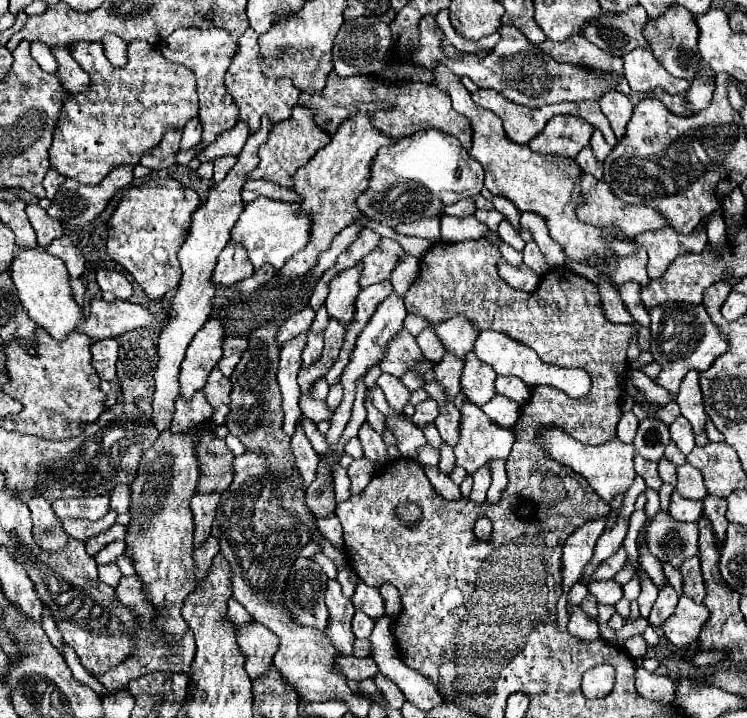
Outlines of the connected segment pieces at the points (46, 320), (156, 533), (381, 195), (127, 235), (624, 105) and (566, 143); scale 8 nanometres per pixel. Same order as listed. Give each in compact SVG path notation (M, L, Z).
M19 250L19 254L15 256L13 264L11 264L11 278L17 286L19 292L19 300L25 308L25 312L29 314L29 318L45 328L53 340L63 342L81 322L83 312L77 306L77 302L73 300L71 294L71 286L69 286L69 274L67 268L63 266L63 260L47 254L45 250Z
M195 428L185 434L173 434L171 430L161 432L159 442L155 442L155 446L151 450L147 450L147 454L143 454L139 474L137 474L135 482L131 484L133 500L131 500L131 522L127 526L127 538L125 538L127 540L125 554L129 554L133 558L135 572L143 580L145 592L147 592L149 600L153 602L155 610L159 612L157 626L163 628L165 632L169 632L175 640L179 640L187 630L187 622L183 622L183 616L181 616L181 606L183 606L185 598L197 586L195 562L193 562L195 524L193 524L193 512L191 512L189 502L197 494L197 482L201 476L197 454L195 454L195 446L201 438L203 438L203 428Z
M423 130L419 134L413 134L411 138L401 138L395 142L395 146L379 150L373 166L371 166L371 186L367 188L367 194L359 196L359 210L363 214L379 224L385 224L389 228L395 228L403 222L415 222L423 218L441 218L443 208L449 204L455 204L463 198L471 198L479 194L483 188L483 166L469 156L467 150L459 144L457 138L451 134L443 134L441 130Z
M155 178L143 182L141 186L127 188L123 200L113 212L109 220L107 252L135 278L149 298L161 300L179 286L181 268L177 252L181 242L187 238L191 214L199 208L199 204L199 194L181 182L173 178Z
M607 92L599 98L599 104L601 104L601 110L603 114L607 116L613 132L617 138L621 138L625 134L625 126L627 122L631 120L631 112L633 112L633 104L629 102L629 98L621 92Z
M555 116L547 122L541 134L537 134L531 142L531 150L539 150L541 154L567 154L577 156L589 144L593 134L593 126L575 116Z

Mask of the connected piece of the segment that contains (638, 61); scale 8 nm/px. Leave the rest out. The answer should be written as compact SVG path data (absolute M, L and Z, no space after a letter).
M635 48L627 54L625 60L625 78L629 80L631 90L651 92L653 88L663 88L669 94L683 94L689 88L687 80L671 76L653 56L649 48Z

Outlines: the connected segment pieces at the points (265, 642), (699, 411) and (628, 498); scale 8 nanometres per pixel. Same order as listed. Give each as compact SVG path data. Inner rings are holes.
M255 622L239 628L239 646L247 656L247 676L251 680L257 680L271 668L273 656L279 648L279 638L271 630Z
M691 370L683 382L681 382L681 390L675 398L675 402L681 408L681 414L689 420L689 424L693 426L693 434L695 434L695 444L697 446L705 446L707 444L707 434L705 434L705 406L703 406L703 394L699 388L699 372Z
M637 476L637 478L635 478L635 484L631 486L631 490L627 490L627 494L625 494L625 498L623 498L623 506L621 506L621 510L619 510L619 516L617 516L617 520L615 520L615 526L611 526L609 530L605 530L605 532L601 534L601 538L597 540L597 544L595 544L595 554L593 554L591 562L585 566L585 570L583 570L581 578L579 578L581 584L583 584L583 580L587 580L589 576L593 576L593 572L597 570L597 566L599 566L603 560L607 560L611 554L615 554L615 552L619 550L619 546L621 546L621 542L623 542L625 534L627 534L629 516L631 516L633 510L635 510L633 504L635 504L635 500L637 500L637 496L639 496L641 492L645 492L645 486L643 486L643 480Z

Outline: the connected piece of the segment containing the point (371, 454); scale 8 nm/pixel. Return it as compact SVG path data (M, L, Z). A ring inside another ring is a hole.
M363 422L361 430L359 430L359 440L361 440L361 444L363 444L365 456L367 456L371 462L387 460L387 446L385 446L383 438L381 438L367 422Z

